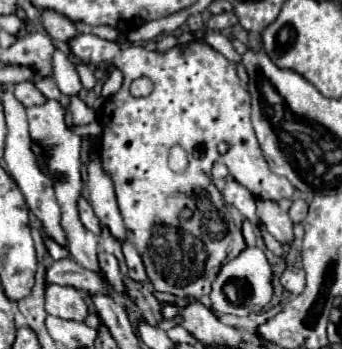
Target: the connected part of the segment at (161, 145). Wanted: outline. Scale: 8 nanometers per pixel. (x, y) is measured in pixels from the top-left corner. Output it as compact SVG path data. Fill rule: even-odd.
M77 34L69 42L77 60L85 64L115 64L123 72L123 86L111 98L103 102L97 112L97 120L103 122L101 142L103 148L99 152L101 166L105 174L111 176L113 186L117 188L117 202L123 216L123 222L131 234L131 242L143 258L147 276L155 290L167 292L179 298L199 300L211 292L211 284L219 272L219 268L239 256L245 248L245 240L241 236L241 228L237 228L235 218L231 214L231 206L225 204L221 192L215 188L209 172L211 166L221 160L231 176L237 182L247 186L253 196L265 200L281 200L293 196L293 186L287 178L277 176L269 170L261 148L257 146L257 138L251 126L251 96L241 88L237 78L237 66L229 62L223 54L213 50L203 40L193 40L187 44L177 44L167 52L149 52L143 46L119 46L115 42L97 38L93 34ZM149 76L153 82L153 92L149 98L133 98L129 94L129 84L139 78ZM221 142L229 142L229 150L225 154L217 152ZM173 144L185 148L189 156L189 168L183 174L171 172L167 166L167 154ZM189 208L193 214L185 222L179 220L179 210Z

